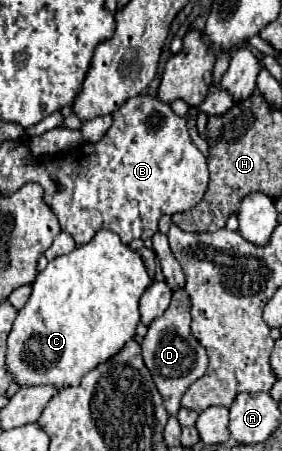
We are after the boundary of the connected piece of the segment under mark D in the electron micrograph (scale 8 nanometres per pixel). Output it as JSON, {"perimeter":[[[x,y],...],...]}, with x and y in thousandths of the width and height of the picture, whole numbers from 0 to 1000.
{"perimeter":[[[642,639],[613,647],[606,678],[585,687],[578,701],[543,710],[528,718],[528,732],[507,749],[500,776],[507,776],[507,798],[514,812],[528,816],[543,847],[557,865],[578,878],[578,896],[606,922],[621,922],[642,905],[642,882],[656,865],[706,843],[727,820],[734,820],[734,780],[727,772],[699,758],[699,749],[677,741],[677,683],[670,683],[670,652]]]}

